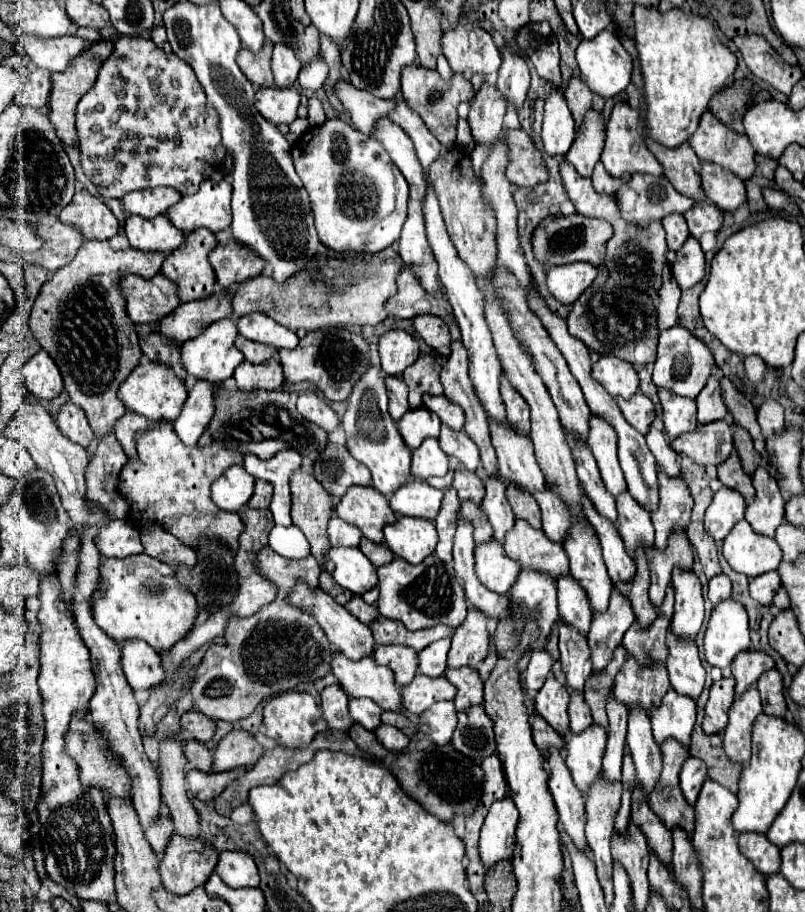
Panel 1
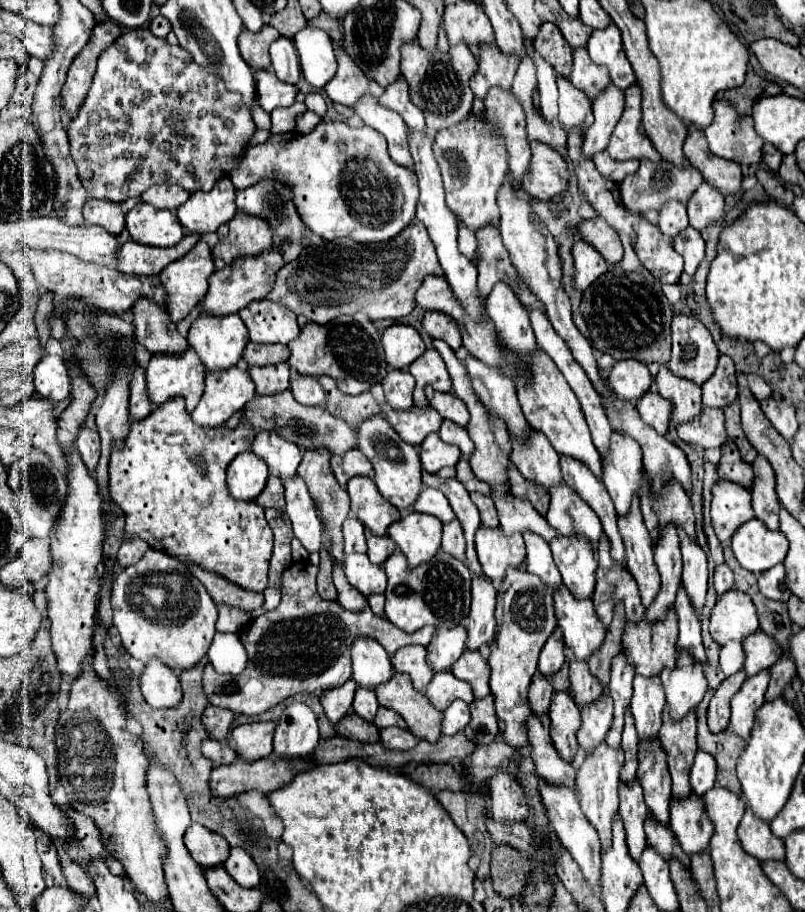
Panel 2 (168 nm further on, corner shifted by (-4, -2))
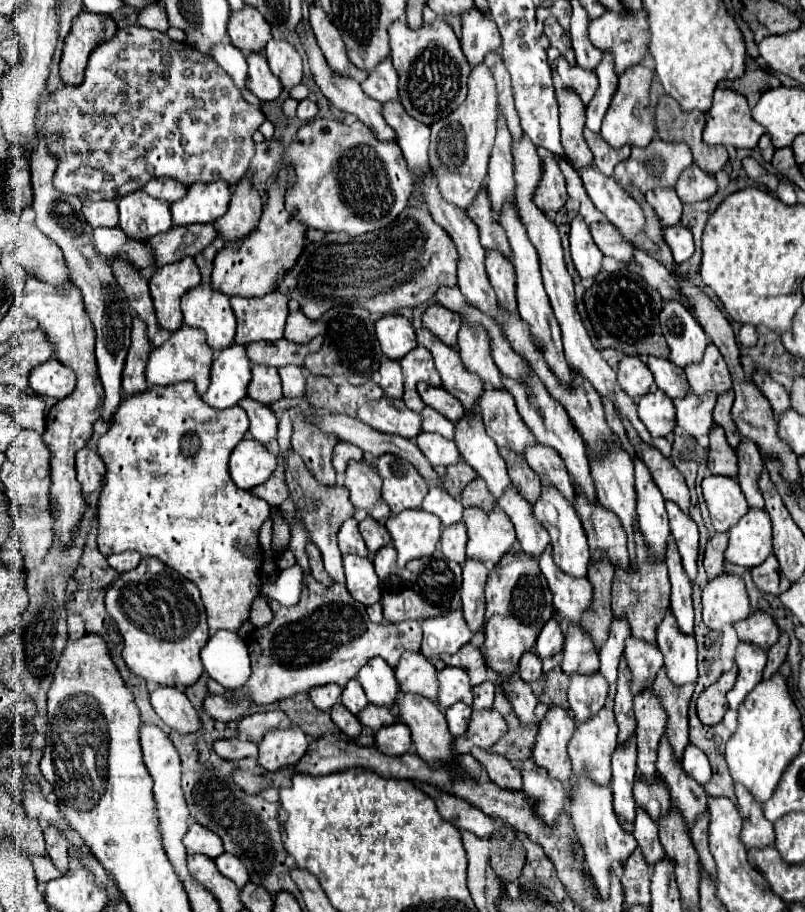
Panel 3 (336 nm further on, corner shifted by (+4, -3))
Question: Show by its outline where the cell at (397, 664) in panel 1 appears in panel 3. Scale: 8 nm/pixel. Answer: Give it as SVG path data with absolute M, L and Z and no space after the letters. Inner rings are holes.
M404 652L400 664L396 666L396 678L400 690L408 694L418 694L428 700L438 698L438 676L436 668L420 652Z

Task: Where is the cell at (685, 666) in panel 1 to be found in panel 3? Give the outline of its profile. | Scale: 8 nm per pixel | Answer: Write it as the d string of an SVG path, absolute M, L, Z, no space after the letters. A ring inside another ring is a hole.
M668 536L668 546L666 546L666 564L670 572L670 582L672 582L672 596L670 596L670 608L678 620L678 626L682 632L692 634L694 626L694 610L692 610L692 598L690 598L690 580L682 568L678 548L674 544L674 538Z

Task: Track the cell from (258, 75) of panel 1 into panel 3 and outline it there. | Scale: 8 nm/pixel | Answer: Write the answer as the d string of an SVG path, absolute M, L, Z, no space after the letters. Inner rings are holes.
M244 6L242 10L232 10L228 20L230 40L244 52L260 52L272 38L270 26L264 16L254 6Z

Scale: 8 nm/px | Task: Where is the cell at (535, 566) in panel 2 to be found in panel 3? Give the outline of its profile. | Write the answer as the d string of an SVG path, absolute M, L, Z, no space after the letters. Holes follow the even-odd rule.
M510 486L496 500L496 506L510 516L522 550L534 558L542 556L544 548L550 542L550 536L548 536L546 528L534 518L532 504L514 486Z

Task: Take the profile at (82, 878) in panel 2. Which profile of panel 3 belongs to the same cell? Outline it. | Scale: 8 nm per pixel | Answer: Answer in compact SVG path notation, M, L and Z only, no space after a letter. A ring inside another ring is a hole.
M52 826L44 828L44 838L46 838L46 850L48 850L48 856L52 858L54 866L66 874L68 872L68 844L66 840L58 834L58 830Z

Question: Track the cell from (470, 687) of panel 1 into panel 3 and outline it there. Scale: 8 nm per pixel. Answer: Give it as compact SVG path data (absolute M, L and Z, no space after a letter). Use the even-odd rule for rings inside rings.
M470 642L464 644L456 654L442 654L440 658L448 666L462 666L468 672L472 686L478 686L490 678L490 670L486 668L482 652L476 646L472 646Z

